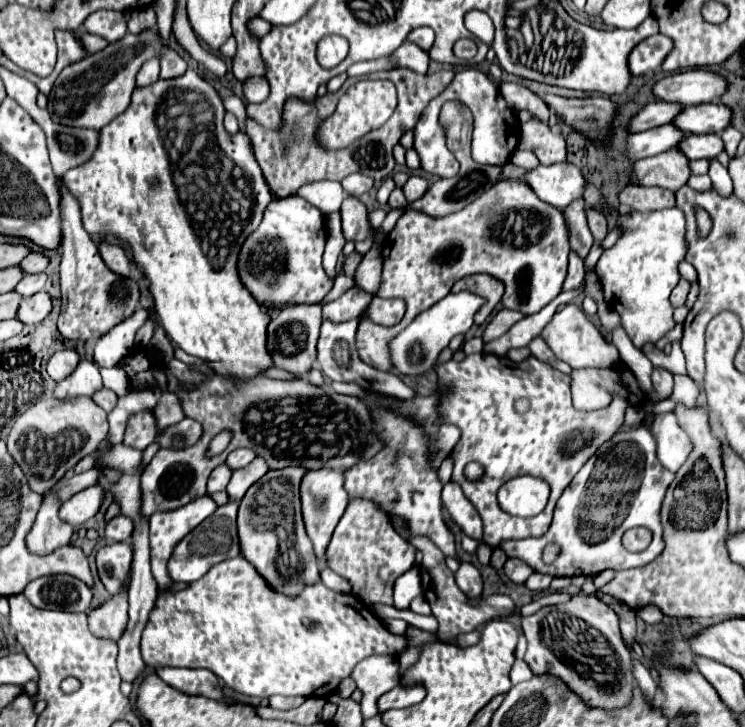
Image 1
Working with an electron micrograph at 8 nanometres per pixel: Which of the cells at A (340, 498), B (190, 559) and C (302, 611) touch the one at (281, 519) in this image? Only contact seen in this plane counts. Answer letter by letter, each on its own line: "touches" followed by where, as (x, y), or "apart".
A: touches (304, 522)
B: touches (237, 530)
C: touches (271, 585)

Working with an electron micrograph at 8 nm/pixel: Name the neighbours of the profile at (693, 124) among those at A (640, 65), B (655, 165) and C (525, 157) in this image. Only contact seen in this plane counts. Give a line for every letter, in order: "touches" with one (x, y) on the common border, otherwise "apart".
A: apart
B: apart
C: apart

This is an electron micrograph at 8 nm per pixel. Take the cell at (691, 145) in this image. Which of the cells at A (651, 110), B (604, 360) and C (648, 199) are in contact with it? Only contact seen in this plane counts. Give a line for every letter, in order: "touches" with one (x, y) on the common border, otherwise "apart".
A: apart
B: apart
C: apart

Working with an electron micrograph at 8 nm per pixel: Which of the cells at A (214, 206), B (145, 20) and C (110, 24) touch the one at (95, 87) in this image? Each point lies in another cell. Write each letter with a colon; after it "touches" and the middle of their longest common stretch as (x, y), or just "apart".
A: touches (122, 112)
B: touches (141, 32)
C: touches (119, 39)

